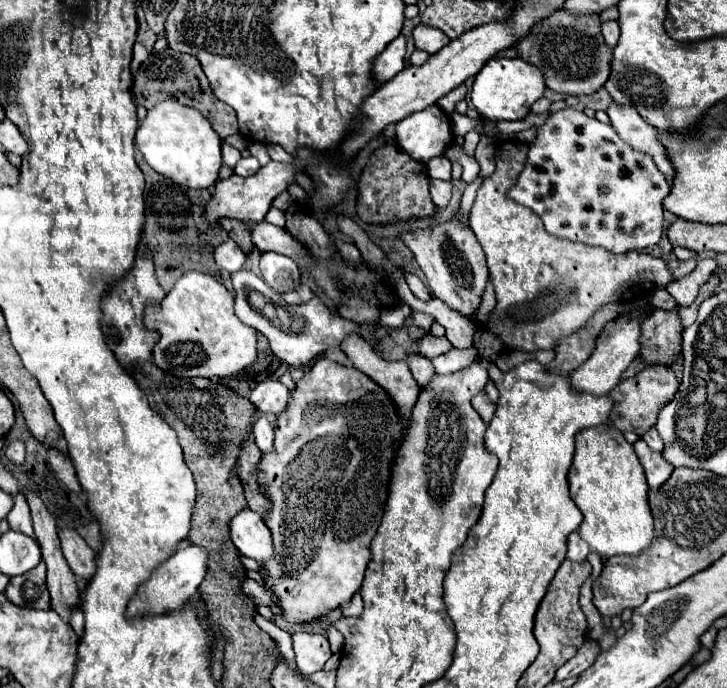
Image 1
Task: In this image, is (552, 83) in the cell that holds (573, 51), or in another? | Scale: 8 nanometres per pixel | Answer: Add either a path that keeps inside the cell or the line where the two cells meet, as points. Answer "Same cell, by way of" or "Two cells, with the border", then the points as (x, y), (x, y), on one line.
Same cell, by way of (564, 68)

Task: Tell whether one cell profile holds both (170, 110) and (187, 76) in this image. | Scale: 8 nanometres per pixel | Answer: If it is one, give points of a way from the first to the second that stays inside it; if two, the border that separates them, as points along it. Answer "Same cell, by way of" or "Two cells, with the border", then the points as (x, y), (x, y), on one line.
Two cells, with the border (148, 110), (152, 110), (158, 103), (168, 99), (195, 107), (212, 124), (214, 131), (221, 137), (222, 141)

